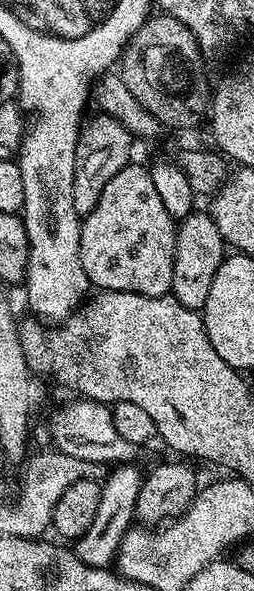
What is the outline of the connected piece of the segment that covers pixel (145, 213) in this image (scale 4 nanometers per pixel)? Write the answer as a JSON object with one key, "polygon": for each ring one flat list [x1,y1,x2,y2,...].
{"polygon":[[130,163,103,187,103,195,99,195,99,203,95,203,95,211,84,214,81,222,81,262,90,286,104,291,127,291,148,297,164,297,171,290,171,271,177,230,175,219,167,215,167,207,159,200,159,191,155,191,155,183,151,183,151,175,143,164]]}

